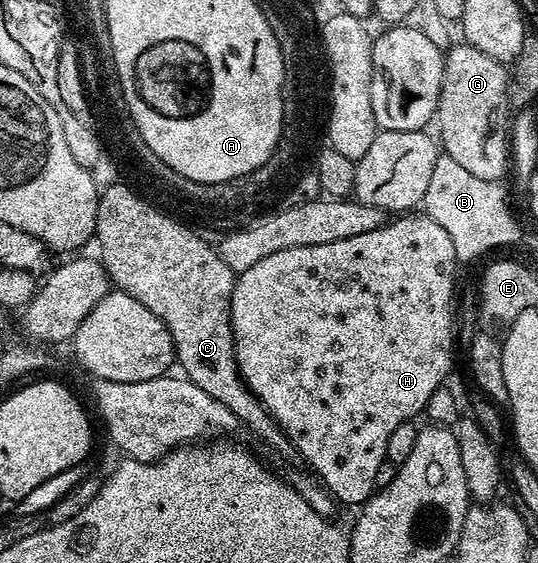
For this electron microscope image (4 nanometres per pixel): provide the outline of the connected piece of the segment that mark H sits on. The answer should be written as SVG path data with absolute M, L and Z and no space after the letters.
M412 212L407 216L396 216L393 220L385 221L382 228L378 228L374 232L362 232L362 236L350 236L350 240L334 240L334 244L314 244L310 248L286 248L282 252L274 252L274 256L266 256L262 260L258 260L258 264L254 264L254 268L246 268L236 279L236 287L232 293L232 335L236 341L236 362L240 365L240 376L246 385L259 398L264 407L272 413L272 419L284 430L284 434L292 441L292 445L298 454L302 454L309 466L314 470L315 477L319 479L325 490L332 495L337 503L345 502L348 506L359 507L368 501L376 490L374 484L374 476L378 476L378 468L382 465L382 460L386 458L386 444L390 440L390 435L394 433L394 428L398 428L398 424L413 421L417 416L423 415L428 408L430 396L434 396L434 392L439 386L445 385L448 373L452 370L452 289L456 286L456 265L458 259L454 252L454 240L450 240L450 235L446 233L446 228L442 228L442 224L438 224L434 219L425 216L420 212Z

